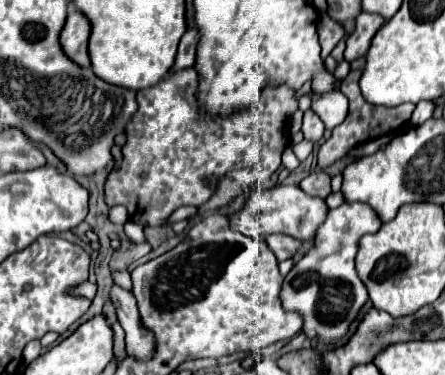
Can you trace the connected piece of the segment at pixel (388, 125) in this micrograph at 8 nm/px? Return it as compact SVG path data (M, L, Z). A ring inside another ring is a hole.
M352 70L344 80L342 80L342 94L350 100L350 110L348 110L348 116L346 120L336 126L332 130L332 138L326 140L320 150L318 150L318 166L320 168L326 168L330 164L334 164L336 160L340 160L350 148L362 144L362 142L368 142L368 140L374 140L374 138L380 138L380 136L386 136L386 134L392 134L396 130L400 130L408 120L410 120L410 114L414 110L414 104L400 104L396 108L386 108L386 106L374 106L374 104L368 104L362 94L360 94L360 88L358 88L358 80L360 80L360 70Z

